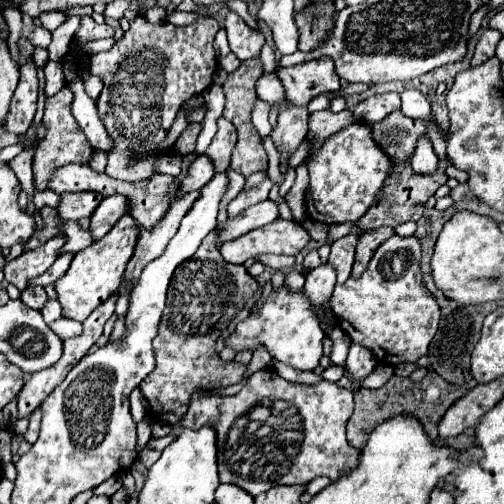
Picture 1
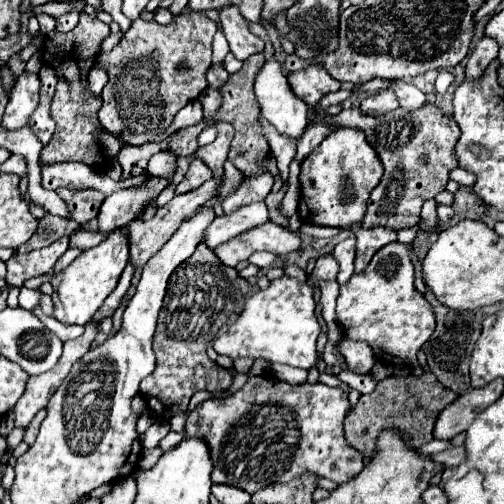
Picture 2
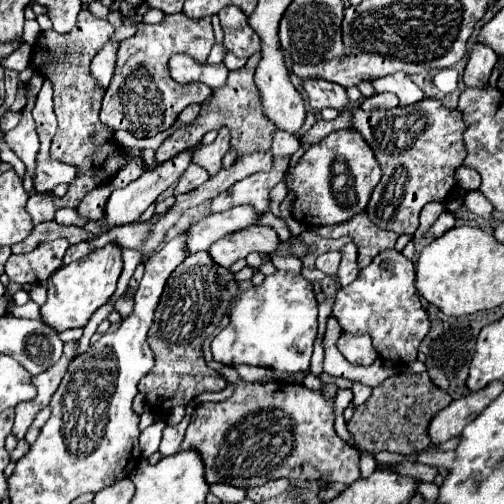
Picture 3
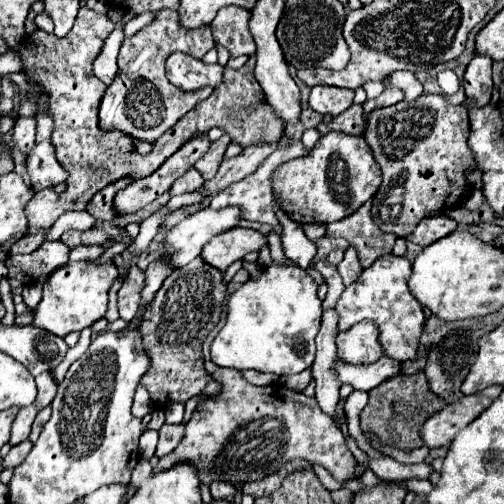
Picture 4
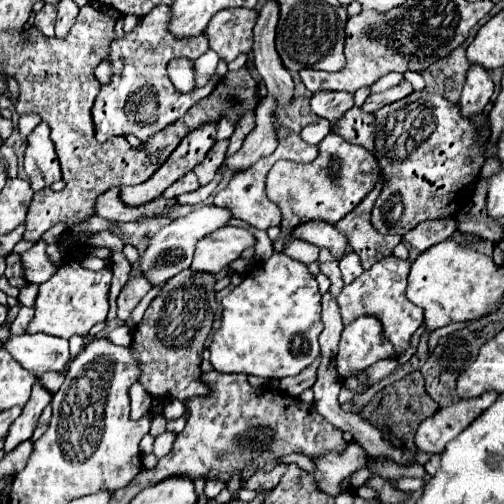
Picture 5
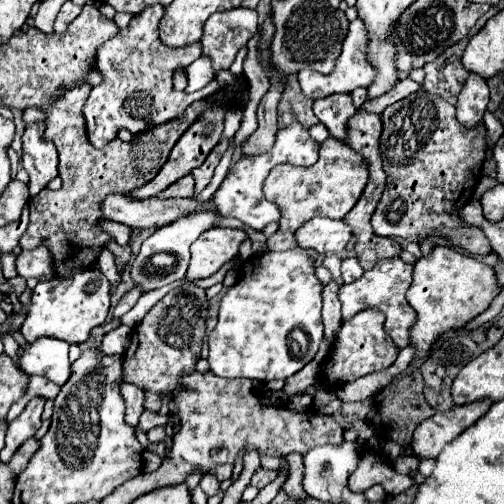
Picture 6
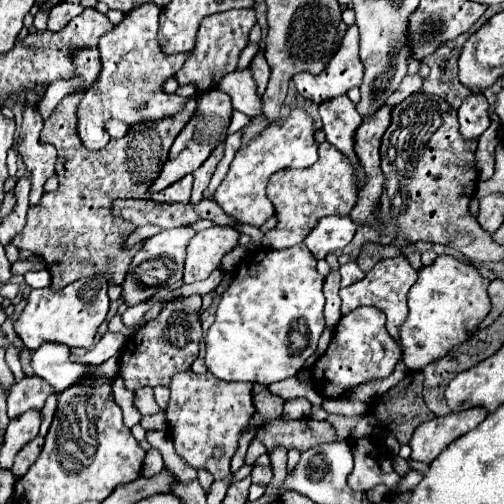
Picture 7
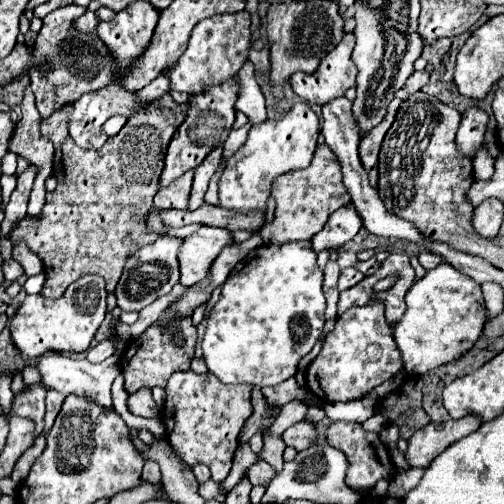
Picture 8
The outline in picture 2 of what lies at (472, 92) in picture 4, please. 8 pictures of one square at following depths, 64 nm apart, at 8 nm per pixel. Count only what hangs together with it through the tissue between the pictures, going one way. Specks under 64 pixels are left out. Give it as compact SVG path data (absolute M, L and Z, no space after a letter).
M490 36L480 38L480 42L476 44L476 48L472 50L468 64L466 64L466 76L480 76L480 72L484 72L484 68L498 56L498 42L492 40Z

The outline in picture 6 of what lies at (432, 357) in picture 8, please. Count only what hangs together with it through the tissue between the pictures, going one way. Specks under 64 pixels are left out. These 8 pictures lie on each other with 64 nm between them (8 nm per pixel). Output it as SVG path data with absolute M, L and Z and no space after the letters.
M434 246L428 256L416 260L412 284L406 292L406 300L418 312L418 322L410 336L410 342L416 346L416 356L430 352L430 346L442 332L462 328L466 322L482 314L500 294L500 290L502 288L492 266L450 246Z

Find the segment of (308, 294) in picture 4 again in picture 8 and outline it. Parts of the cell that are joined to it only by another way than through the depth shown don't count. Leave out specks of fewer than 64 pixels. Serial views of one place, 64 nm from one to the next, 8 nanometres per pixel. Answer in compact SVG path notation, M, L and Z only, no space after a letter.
M310 242L296 244L262 244L250 250L244 260L236 264L222 286L222 296L214 304L202 338L202 350L208 370L224 384L254 384L276 386L294 376L298 362L312 350L324 328L326 300L322 294L322 270L316 264L316 254Z

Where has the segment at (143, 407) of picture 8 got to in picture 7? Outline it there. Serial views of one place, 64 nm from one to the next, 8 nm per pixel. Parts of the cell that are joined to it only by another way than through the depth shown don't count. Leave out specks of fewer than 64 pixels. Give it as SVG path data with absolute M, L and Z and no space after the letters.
M152 388L136 390L136 408L140 410L140 414L156 414L160 410L160 406L154 400Z

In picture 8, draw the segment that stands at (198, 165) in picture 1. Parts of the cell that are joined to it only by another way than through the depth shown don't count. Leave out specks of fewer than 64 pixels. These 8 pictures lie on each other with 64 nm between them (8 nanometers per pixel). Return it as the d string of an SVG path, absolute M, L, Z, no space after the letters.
M186 172L184 176L176 178L170 186L158 190L158 194L154 196L154 206L160 208L160 210L186 208L188 206L190 188L192 188L192 172Z

